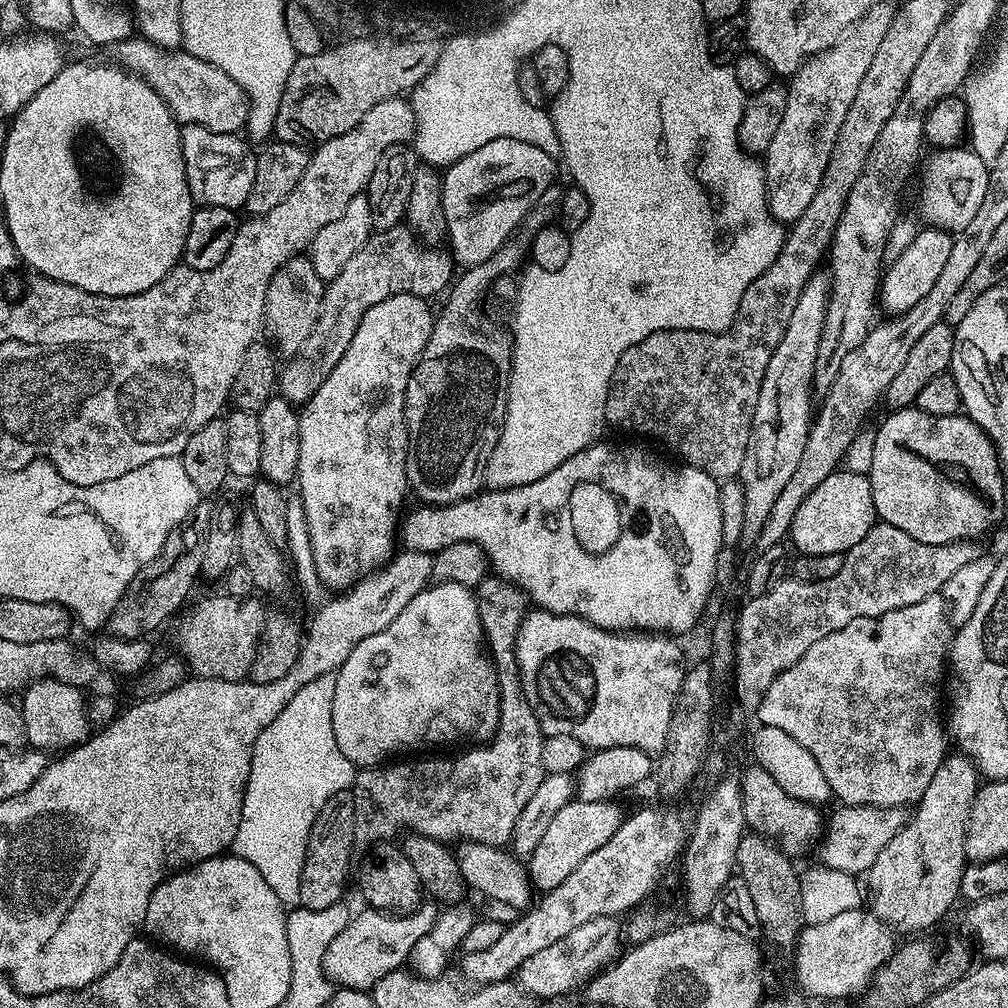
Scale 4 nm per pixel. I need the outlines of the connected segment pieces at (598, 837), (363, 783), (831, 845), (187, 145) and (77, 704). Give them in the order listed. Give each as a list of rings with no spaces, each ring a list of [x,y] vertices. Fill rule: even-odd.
[[[574,798],[557,814],[536,848],[531,849],[532,857],[526,860],[529,877],[541,893],[557,888],[572,873],[574,866],[578,866],[578,862],[590,858],[590,854],[594,854],[598,846],[606,846],[606,842],[614,838],[618,826],[622,826],[622,822],[626,819],[626,812],[618,805],[616,800],[586,802]]]
[[[505,691],[502,696],[503,703],[500,705],[500,727],[496,729],[491,740],[487,741],[483,746],[472,746],[469,752],[464,752],[461,756],[436,756],[433,760],[408,760],[412,758],[404,758],[401,764],[392,764],[396,762],[388,762],[383,766],[374,768],[362,768],[355,773],[354,783],[350,789],[352,793],[352,801],[356,807],[356,819],[354,821],[354,840],[357,845],[372,844],[375,840],[388,840],[395,834],[399,828],[408,828],[409,833],[428,836],[430,839],[451,842],[450,840],[473,840],[479,846],[487,846],[499,849],[508,844],[513,839],[515,824],[518,822],[519,815],[522,814],[523,807],[526,806],[530,798],[533,797],[535,790],[545,778],[544,763],[542,762],[542,750],[544,749],[544,741],[546,739],[544,732],[540,728],[540,723],[536,717],[536,711],[532,709],[531,704],[519,691]]]
[[[850,804],[837,807],[837,809],[832,817],[830,815],[827,817],[824,834],[818,845],[819,863],[823,867],[842,870],[843,872],[867,873],[868,868],[874,866],[874,858],[878,854],[878,850],[882,850],[882,846],[886,846],[886,842],[890,842],[890,838],[894,838],[894,834],[898,834],[898,830],[904,827],[906,823],[905,809],[876,808],[873,804]]]
[[[185,124],[181,127],[180,145],[186,182],[197,205],[222,206],[233,210],[244,208],[250,186],[254,186],[257,153],[248,149],[247,139],[244,141],[240,138],[235,132],[215,132],[197,124]]]
[[[45,678],[33,680],[23,689],[22,711],[26,722],[28,744],[37,750],[44,748],[60,748],[68,750],[77,744],[84,743],[90,735],[90,721],[85,697],[81,689],[63,684],[61,680]]]

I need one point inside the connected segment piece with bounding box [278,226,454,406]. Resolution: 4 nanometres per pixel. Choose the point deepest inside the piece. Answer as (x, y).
(392, 262)

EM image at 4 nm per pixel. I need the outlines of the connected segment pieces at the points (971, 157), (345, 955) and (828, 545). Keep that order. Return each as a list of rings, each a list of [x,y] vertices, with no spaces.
[[[960,146],[946,148],[935,154],[937,156],[930,157],[928,165],[924,168],[924,181],[920,184],[920,212],[928,219],[925,221],[931,227],[943,228],[946,232],[957,234],[970,225],[978,206],[982,203],[982,198],[985,197],[989,165],[984,164],[982,158],[975,156],[971,150],[965,150]]]
[[[371,906],[361,907],[361,912],[349,919],[348,925],[332,938],[330,946],[326,946],[326,954],[322,958],[324,975],[333,985],[342,988],[358,988],[371,990],[382,978],[392,972],[401,971],[408,964],[408,955],[414,949],[418,938],[422,938],[430,930],[434,919],[433,913],[416,910],[411,913],[410,921],[402,914],[389,914]]]
[[[837,470],[804,497],[792,519],[790,541],[801,556],[843,554],[852,549],[872,529],[877,519],[872,487],[862,472]]]

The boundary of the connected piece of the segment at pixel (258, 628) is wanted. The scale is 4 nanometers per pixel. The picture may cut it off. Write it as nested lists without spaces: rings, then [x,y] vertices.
[[[221,594],[206,601],[184,624],[184,629],[176,636],[179,655],[184,658],[187,667],[201,680],[242,680],[251,673],[256,652],[260,649],[260,640],[264,637],[265,601],[260,598],[241,598]]]

